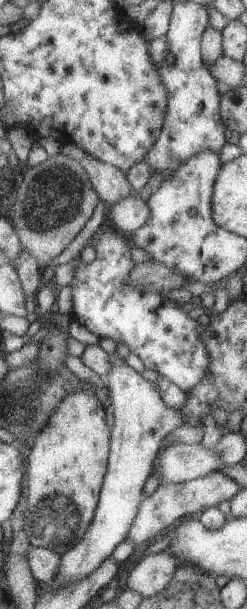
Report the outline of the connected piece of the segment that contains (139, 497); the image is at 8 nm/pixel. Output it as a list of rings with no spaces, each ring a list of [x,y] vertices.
[[[114,352],[109,355],[109,362],[111,369],[104,376],[104,381],[113,404],[115,422],[110,438],[107,472],[95,516],[83,534],[82,541],[61,555],[59,572],[52,586],[79,582],[87,578],[87,574],[97,570],[103,564],[103,560],[112,556],[113,550],[126,538],[137,516],[139,505],[145,497],[143,486],[153,473],[163,438],[175,428],[185,425],[183,414],[166,406],[159,392],[155,390],[155,384],[129,366],[125,358],[119,358],[117,352]]]

